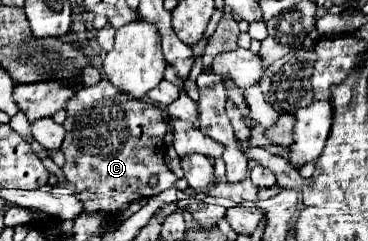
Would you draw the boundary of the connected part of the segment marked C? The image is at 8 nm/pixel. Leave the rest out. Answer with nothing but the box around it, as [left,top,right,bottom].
[62,80,178,218]

